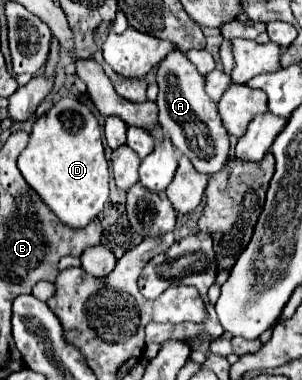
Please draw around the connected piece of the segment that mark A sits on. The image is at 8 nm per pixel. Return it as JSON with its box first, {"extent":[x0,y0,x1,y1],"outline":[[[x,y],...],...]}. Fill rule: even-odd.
{"extent":[156,51,230,175],"outline":[[[174,51],[158,65],[156,81],[160,85],[156,105],[160,109],[160,125],[164,133],[192,161],[196,171],[206,175],[218,173],[228,161],[230,145],[218,107],[204,91],[204,77],[180,51]]]}

